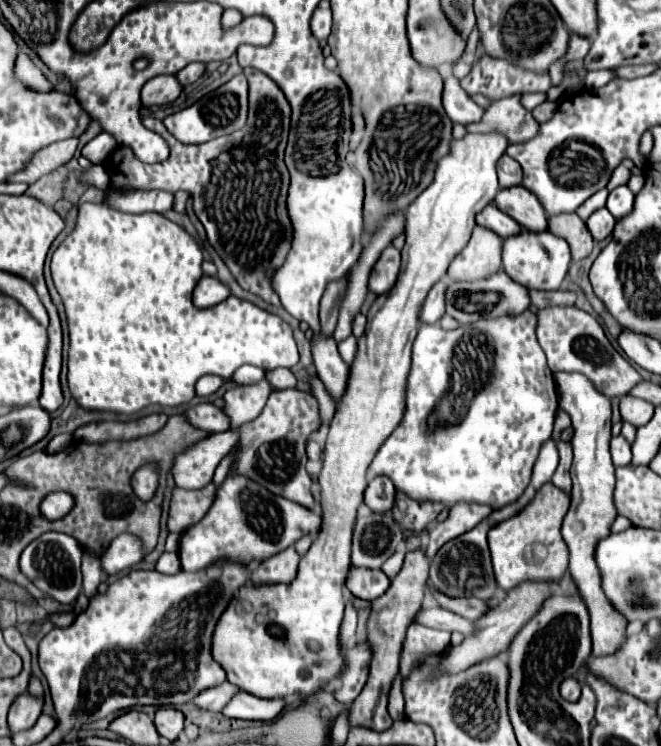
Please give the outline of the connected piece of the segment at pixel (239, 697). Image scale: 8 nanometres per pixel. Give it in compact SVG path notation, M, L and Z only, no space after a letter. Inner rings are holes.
M238 691L228 705L222 709L222 715L228 719L250 719L250 721L272 721L284 709L284 701L278 699L260 699L252 697L246 691Z

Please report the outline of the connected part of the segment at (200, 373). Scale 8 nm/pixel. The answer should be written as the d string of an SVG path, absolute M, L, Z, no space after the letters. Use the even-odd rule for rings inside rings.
M82 203L78 207L78 223L76 229L64 239L64 243L54 251L52 255L52 279L54 285L62 297L62 303L66 307L66 317L68 317L68 329L70 329L70 351L68 351L68 387L76 403L86 409L86 411L112 411L112 413L138 413L148 405L162 405L162 407L178 407L188 403L194 397L194 383L204 377L204 375L218 375L224 381L232 381L234 371L244 365L256 365L262 367L264 371L272 371L278 367L294 367L298 363L298 347L292 337L292 329L288 323L284 323L278 315L272 315L248 301L242 301L238 297L222 301L218 307L212 309L196 309L192 305L192 291L200 277L204 275L202 271L204 255L196 239L180 225L174 221L166 219L160 213L140 213L140 215L130 215L122 213L118 209L112 209L104 203Z

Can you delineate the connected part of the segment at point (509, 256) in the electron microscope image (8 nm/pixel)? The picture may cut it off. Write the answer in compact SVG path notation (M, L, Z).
M524 229L518 237L504 239L502 263L504 271L528 289L558 289L570 267L570 245L560 237L554 237L550 231L534 233Z

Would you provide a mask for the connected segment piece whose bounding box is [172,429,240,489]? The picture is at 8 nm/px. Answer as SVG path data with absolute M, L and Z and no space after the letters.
M230 429L224 433L212 433L210 437L188 447L174 463L172 475L182 489L202 489L212 481L218 463L236 447L240 435Z

